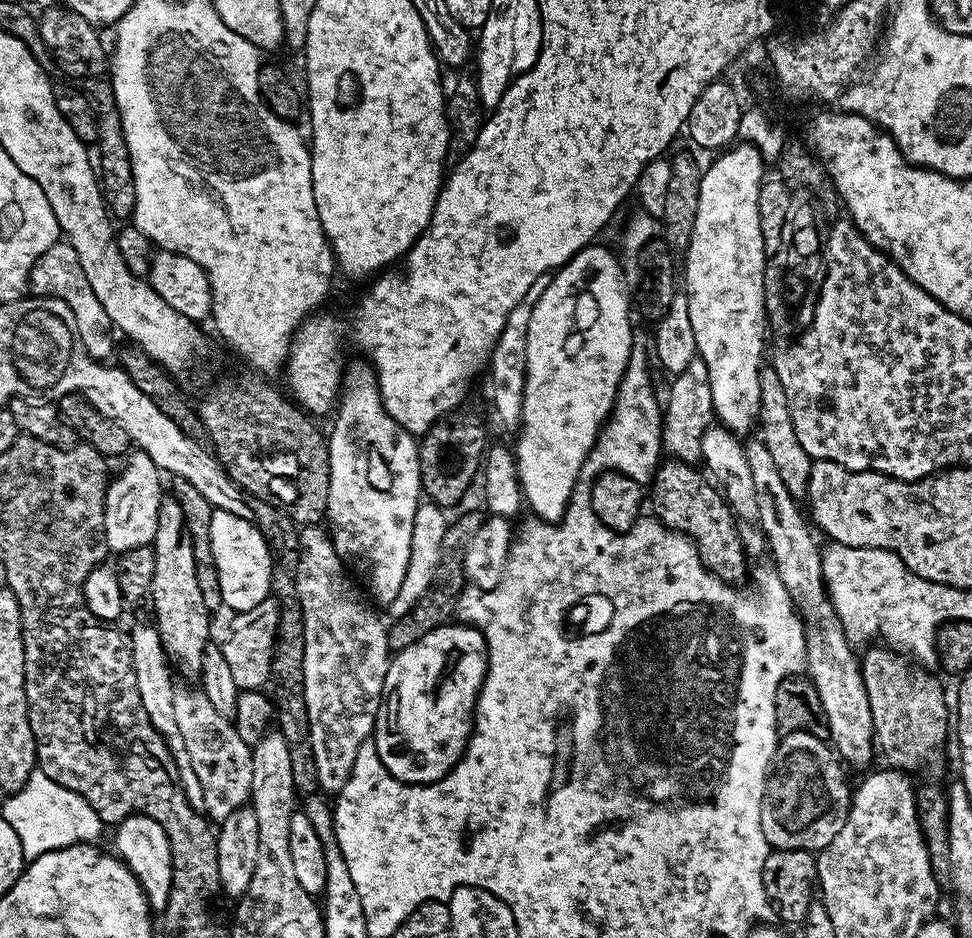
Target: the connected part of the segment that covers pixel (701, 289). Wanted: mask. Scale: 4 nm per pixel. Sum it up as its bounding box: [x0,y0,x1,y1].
[682,143,766,434]

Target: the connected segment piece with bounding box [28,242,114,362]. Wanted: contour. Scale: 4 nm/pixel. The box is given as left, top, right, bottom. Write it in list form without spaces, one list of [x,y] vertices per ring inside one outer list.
[[[57,242],[37,258],[32,266],[32,272],[28,275],[28,283],[31,291],[38,296],[55,296],[61,305],[64,304],[72,317],[72,321],[78,326],[78,334],[82,346],[90,356],[101,362],[109,359],[112,352],[112,336],[114,329],[112,320],[102,310],[102,302],[90,290],[90,282],[86,282],[86,274],[82,274],[82,266],[78,263],[78,254],[67,242]]]

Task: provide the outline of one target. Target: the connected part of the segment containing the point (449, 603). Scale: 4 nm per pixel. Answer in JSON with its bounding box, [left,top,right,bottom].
[388,512,481,653]

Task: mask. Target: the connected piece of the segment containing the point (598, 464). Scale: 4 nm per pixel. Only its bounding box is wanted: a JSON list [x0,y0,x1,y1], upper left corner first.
[582,339,669,486]

